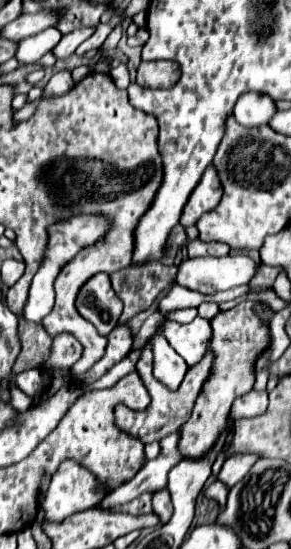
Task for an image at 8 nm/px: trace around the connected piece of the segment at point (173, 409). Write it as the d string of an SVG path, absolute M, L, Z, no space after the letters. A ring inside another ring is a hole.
M210 345L207 348L206 355L202 357L202 361L194 367L189 367L182 385L172 391L172 389L166 389L166 385L162 385L154 375L152 375L152 351L150 347L146 347L142 351L142 357L140 357L140 375L142 375L142 381L146 383L148 387L148 393L150 393L150 405L148 409L144 411L134 411L134 409L126 409L126 407L116 407L116 427L136 439L140 439L142 443L152 443L152 441L160 441L162 437L166 437L166 433L174 433L174 429L180 429L184 423L186 423L186 417L190 417L190 409L194 409L194 401L198 397L198 393L202 391L202 385L204 381L208 381L210 377L210 369L212 366L212 351Z

